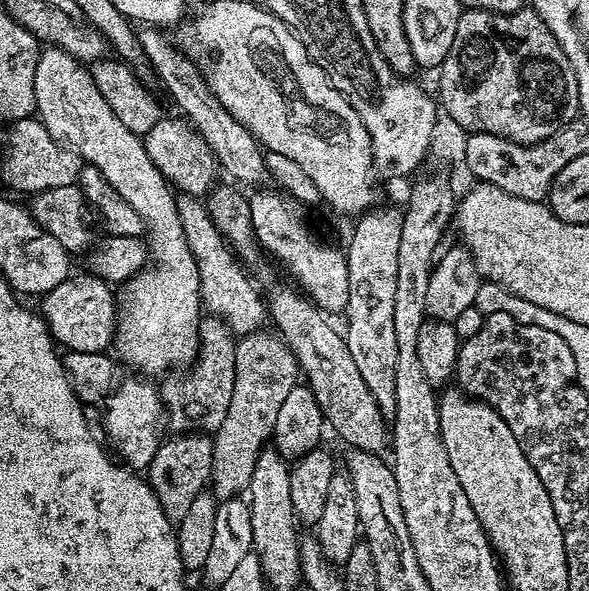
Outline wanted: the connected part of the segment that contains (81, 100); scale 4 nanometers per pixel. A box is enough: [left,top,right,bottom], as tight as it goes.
[34,46,205,377]

